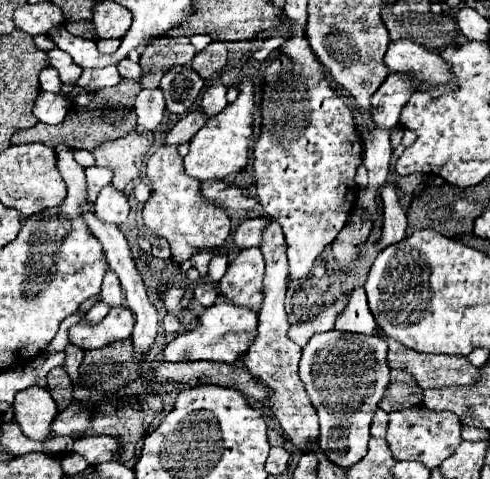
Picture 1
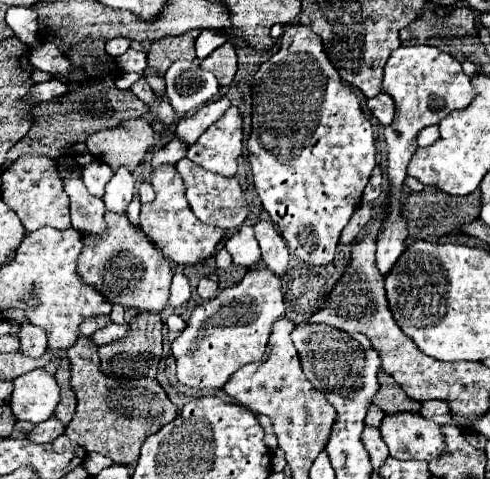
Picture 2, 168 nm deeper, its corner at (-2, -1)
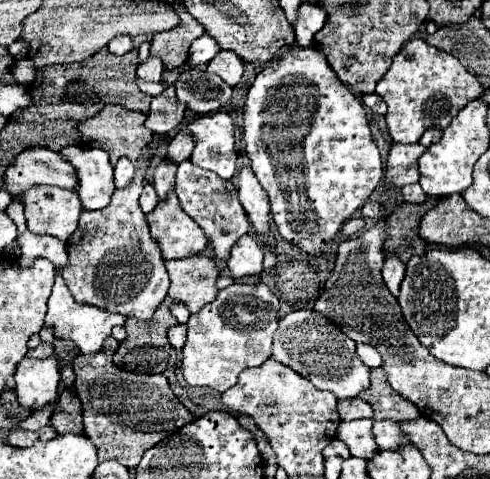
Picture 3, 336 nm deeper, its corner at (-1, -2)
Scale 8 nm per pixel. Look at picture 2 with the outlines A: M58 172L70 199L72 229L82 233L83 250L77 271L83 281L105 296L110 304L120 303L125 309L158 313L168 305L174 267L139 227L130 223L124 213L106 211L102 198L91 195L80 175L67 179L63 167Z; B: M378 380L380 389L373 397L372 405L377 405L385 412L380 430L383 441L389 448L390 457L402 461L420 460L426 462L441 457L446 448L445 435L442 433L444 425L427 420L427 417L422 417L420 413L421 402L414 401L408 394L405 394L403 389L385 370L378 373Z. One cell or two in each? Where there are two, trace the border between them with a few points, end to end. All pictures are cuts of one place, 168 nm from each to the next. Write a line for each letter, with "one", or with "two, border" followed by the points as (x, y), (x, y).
A: two, border (106, 211), (104, 213), (105, 230), (103, 232), (84, 232), (82, 234)
B: two, border (419, 412), (401, 411), (385, 414)

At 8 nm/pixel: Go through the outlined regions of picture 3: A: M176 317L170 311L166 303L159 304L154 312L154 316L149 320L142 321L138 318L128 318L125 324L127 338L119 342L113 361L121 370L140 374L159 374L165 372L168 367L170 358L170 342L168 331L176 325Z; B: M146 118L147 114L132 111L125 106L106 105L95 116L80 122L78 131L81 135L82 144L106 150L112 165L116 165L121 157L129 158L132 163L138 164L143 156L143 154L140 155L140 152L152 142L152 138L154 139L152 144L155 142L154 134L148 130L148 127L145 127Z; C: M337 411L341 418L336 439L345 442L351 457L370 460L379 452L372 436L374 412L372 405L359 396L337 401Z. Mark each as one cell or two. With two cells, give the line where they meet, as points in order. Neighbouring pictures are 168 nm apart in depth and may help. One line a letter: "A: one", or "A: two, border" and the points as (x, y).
A: one
B: one
C: two, border (372, 419), (360, 417), (349, 421), (341, 421)

